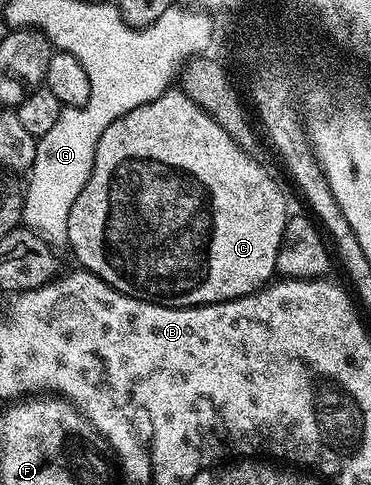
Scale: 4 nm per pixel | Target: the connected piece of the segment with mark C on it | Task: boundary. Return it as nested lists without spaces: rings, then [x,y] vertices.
[[[170,88],[166,90],[163,96],[159,96],[155,100],[151,100],[142,106],[131,108],[131,112],[127,112],[123,116],[119,116],[119,120],[115,120],[111,124],[111,128],[107,128],[107,132],[103,132],[103,136],[99,136],[99,144],[95,148],[95,164],[91,168],[91,176],[87,180],[87,184],[83,184],[83,192],[79,192],[79,197],[75,199],[75,204],[71,204],[71,216],[67,216],[67,246],[73,249],[73,254],[78,258],[80,265],[84,269],[89,270],[95,276],[99,276],[111,288],[115,288],[119,292],[123,292],[132,298],[142,298],[148,302],[157,302],[160,306],[206,306],[212,302],[229,302],[233,298],[242,298],[248,294],[255,293],[262,286],[266,285],[277,274],[277,257],[279,256],[279,244],[283,240],[283,232],[287,221],[287,213],[285,214],[285,194],[277,187],[277,182],[271,175],[267,174],[259,163],[255,162],[247,153],[244,147],[238,145],[223,129],[216,120],[207,112],[203,112],[203,108],[199,108],[199,104],[195,104],[185,91],[180,88]]]

